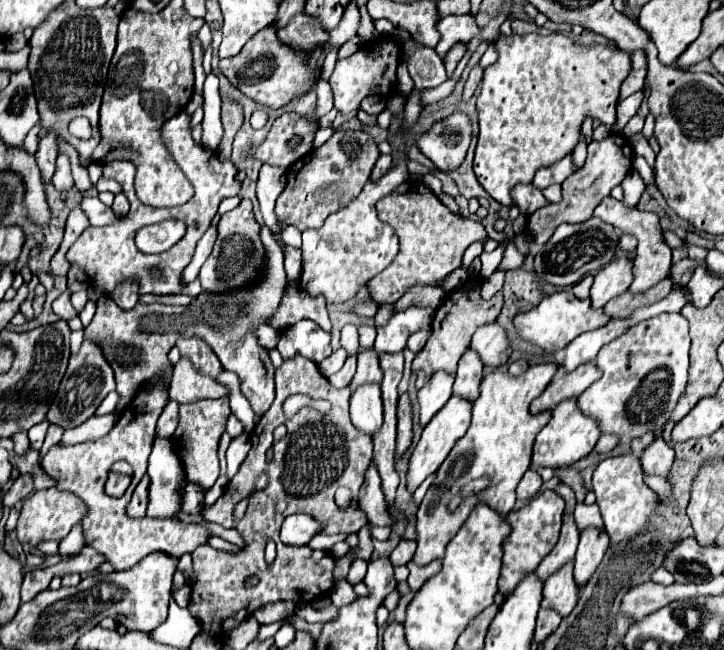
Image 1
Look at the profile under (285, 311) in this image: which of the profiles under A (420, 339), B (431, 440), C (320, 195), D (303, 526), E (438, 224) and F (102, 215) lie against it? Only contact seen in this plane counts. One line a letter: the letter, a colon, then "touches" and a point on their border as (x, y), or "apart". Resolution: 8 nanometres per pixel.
A: apart
B: apart
C: apart
D: apart
E: apart
F: apart

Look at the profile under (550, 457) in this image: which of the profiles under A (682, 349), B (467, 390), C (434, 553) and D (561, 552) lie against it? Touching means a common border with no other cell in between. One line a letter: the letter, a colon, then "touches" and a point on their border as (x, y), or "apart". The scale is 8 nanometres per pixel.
A: touches (589, 415)
B: apart
C: touches (535, 438)
D: apart

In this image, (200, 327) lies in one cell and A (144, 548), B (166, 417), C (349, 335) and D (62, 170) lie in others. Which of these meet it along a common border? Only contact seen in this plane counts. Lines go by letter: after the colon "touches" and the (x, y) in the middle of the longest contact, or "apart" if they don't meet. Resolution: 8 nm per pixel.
A: touches (139, 389)
B: apart
C: apart
D: apart

